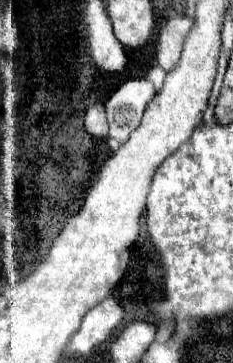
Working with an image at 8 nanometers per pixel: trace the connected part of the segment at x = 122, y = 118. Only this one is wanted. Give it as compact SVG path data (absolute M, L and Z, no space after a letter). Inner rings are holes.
M146 78L124 82L106 102L110 138L126 142L126 138L130 138L130 134L140 126L146 104L154 98L154 94L156 90Z

